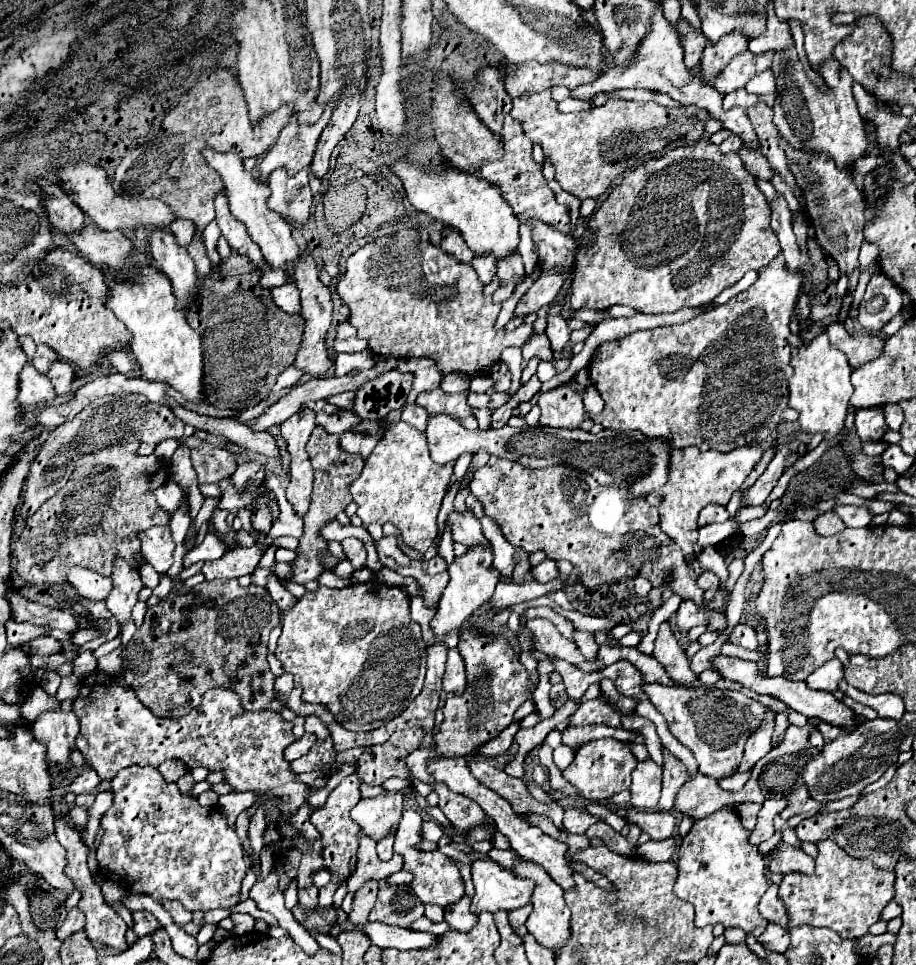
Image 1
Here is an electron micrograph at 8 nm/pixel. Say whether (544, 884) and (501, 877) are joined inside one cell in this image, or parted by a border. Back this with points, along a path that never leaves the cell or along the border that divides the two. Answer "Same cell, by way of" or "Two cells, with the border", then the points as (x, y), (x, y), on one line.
Two cells, with the border (490, 859), (512, 869), (520, 878), (528, 878), (528, 880), (534, 881), (535, 888), (532, 894), (532, 903)

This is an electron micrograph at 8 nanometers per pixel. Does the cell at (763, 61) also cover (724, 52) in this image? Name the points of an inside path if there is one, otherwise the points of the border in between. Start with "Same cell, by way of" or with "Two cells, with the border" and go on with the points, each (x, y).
Two cells, with the border (711, 83), (713, 79), (717, 78), (717, 75), (721, 74), (721, 71), (725, 70), (725, 67), (732, 61), (732, 58), (748, 49)

